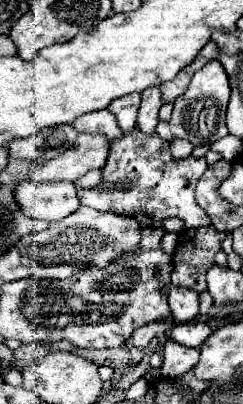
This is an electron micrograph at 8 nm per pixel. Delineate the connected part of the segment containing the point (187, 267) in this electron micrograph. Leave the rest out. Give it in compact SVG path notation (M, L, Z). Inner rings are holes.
M214 227L184 229L178 235L178 245L172 257L172 285L188 289L206 289L206 273L214 265L214 255L222 249L226 233Z

